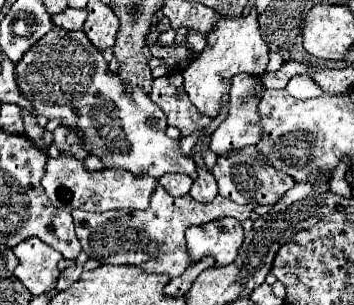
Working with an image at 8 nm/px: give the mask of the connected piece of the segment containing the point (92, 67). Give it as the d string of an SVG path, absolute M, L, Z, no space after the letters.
M54 27L38 43L34 43L20 63L16 63L16 79L20 91L32 99L36 113L42 113L48 119L60 119L62 125L72 127L84 135L84 145L92 155L98 155L104 161L104 167L122 167L134 175L162 177L166 173L184 173L196 179L196 161L180 151L178 139L166 137L166 117L156 103L144 95L142 89L126 91L124 83L118 81L116 73L106 71L106 61L102 53L86 39L84 31L64 31Z

